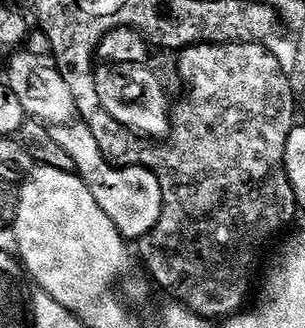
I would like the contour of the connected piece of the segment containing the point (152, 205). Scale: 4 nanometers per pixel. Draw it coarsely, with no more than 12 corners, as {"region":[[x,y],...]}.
{"region":[[85,124],[57,144],[123,238],[162,216],[165,189],[144,166],[114,167]]}

